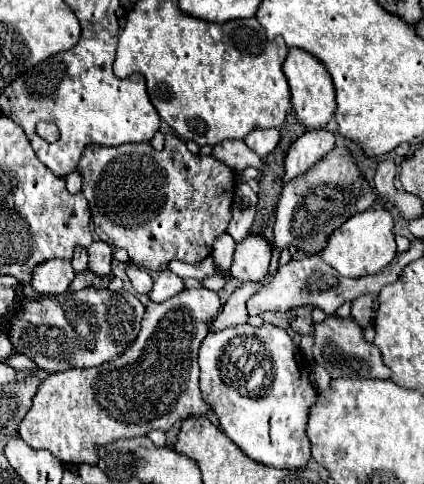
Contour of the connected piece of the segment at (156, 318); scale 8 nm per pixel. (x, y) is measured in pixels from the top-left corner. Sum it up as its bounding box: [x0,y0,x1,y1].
[20,287,222,465]

